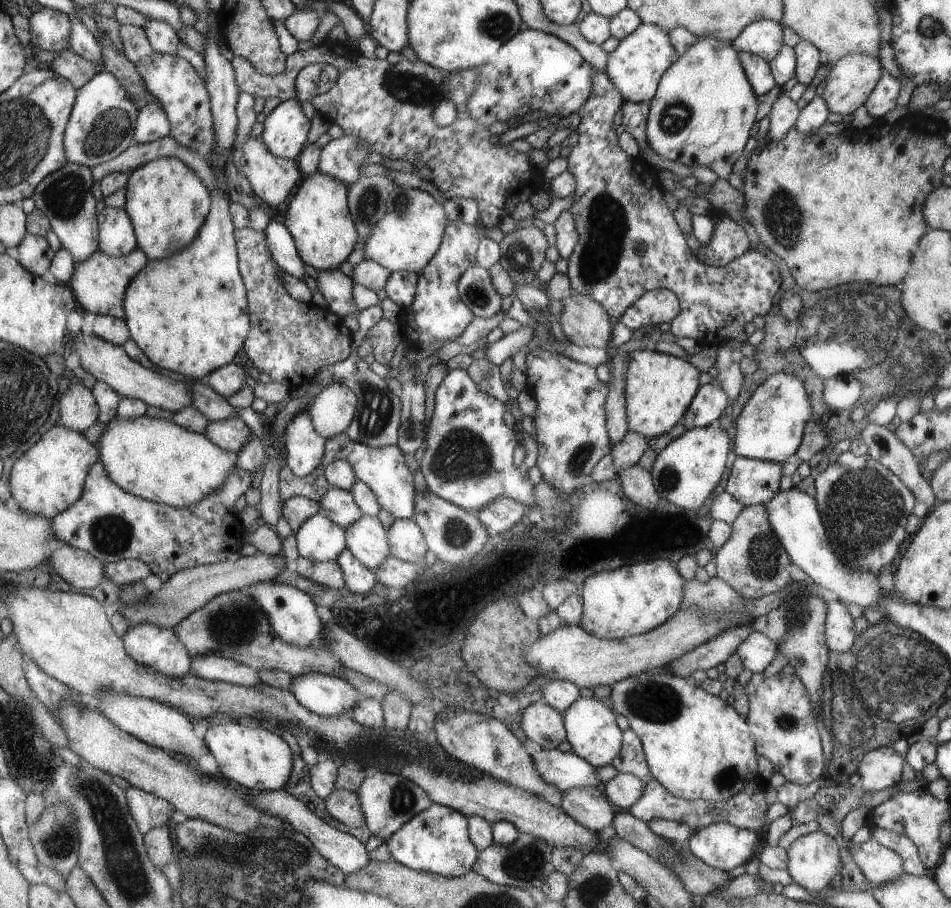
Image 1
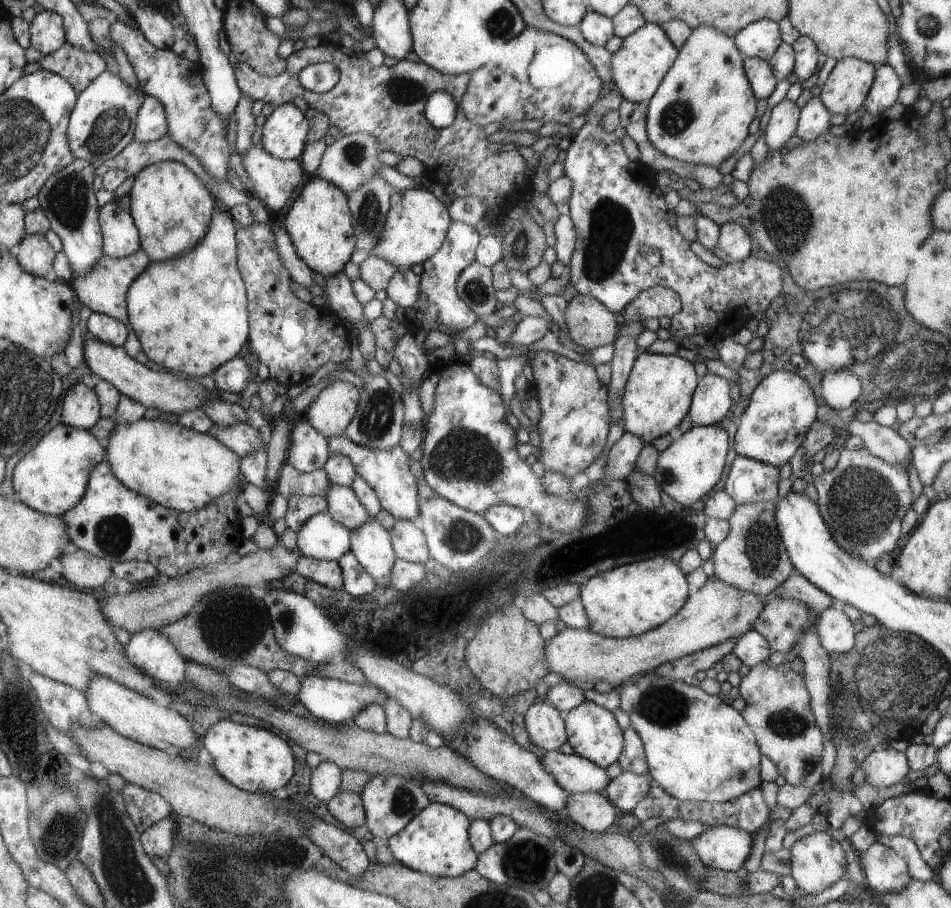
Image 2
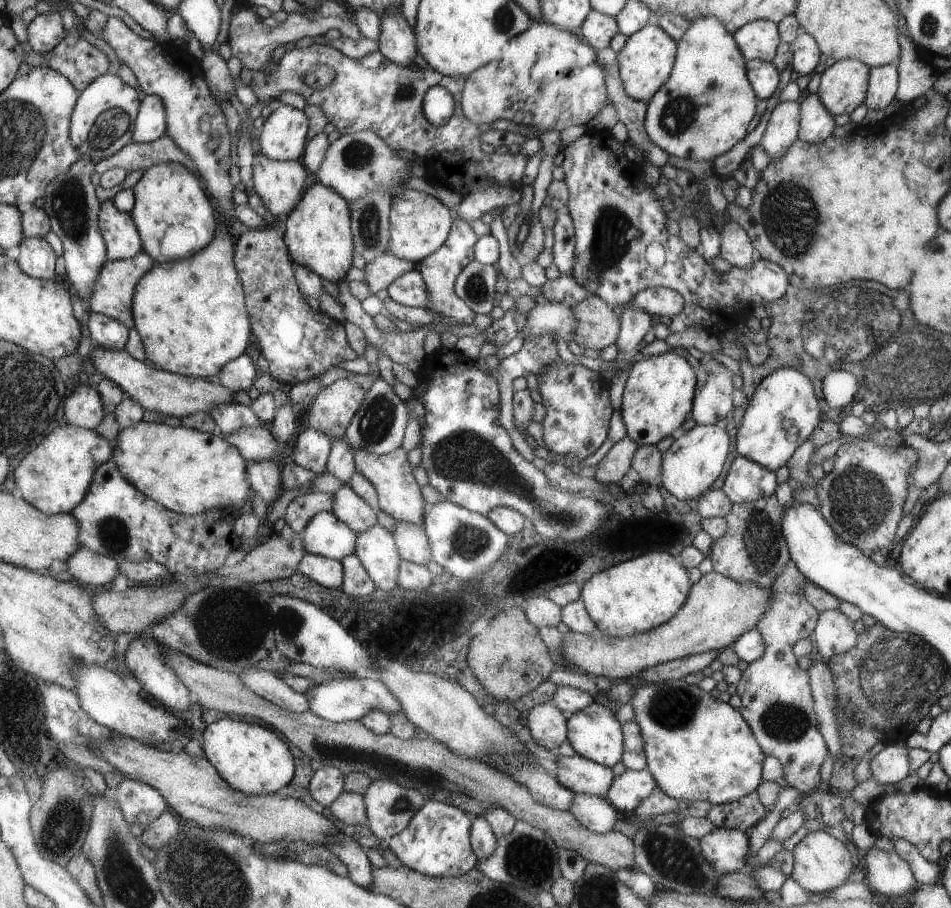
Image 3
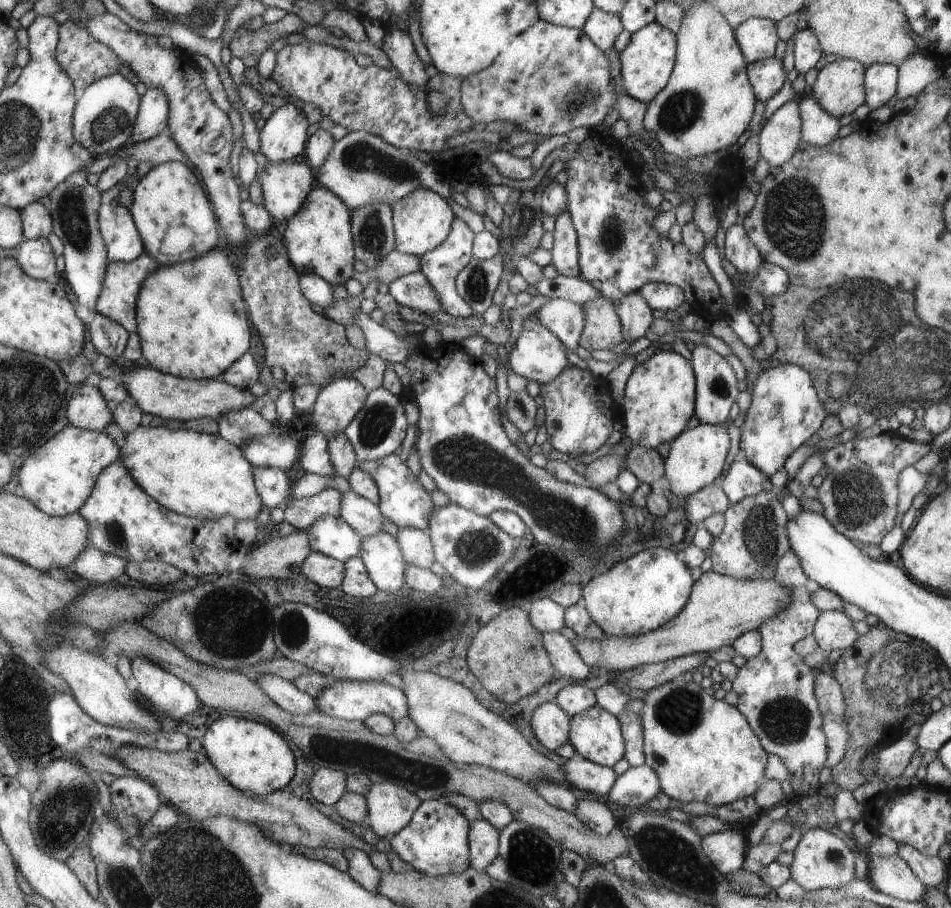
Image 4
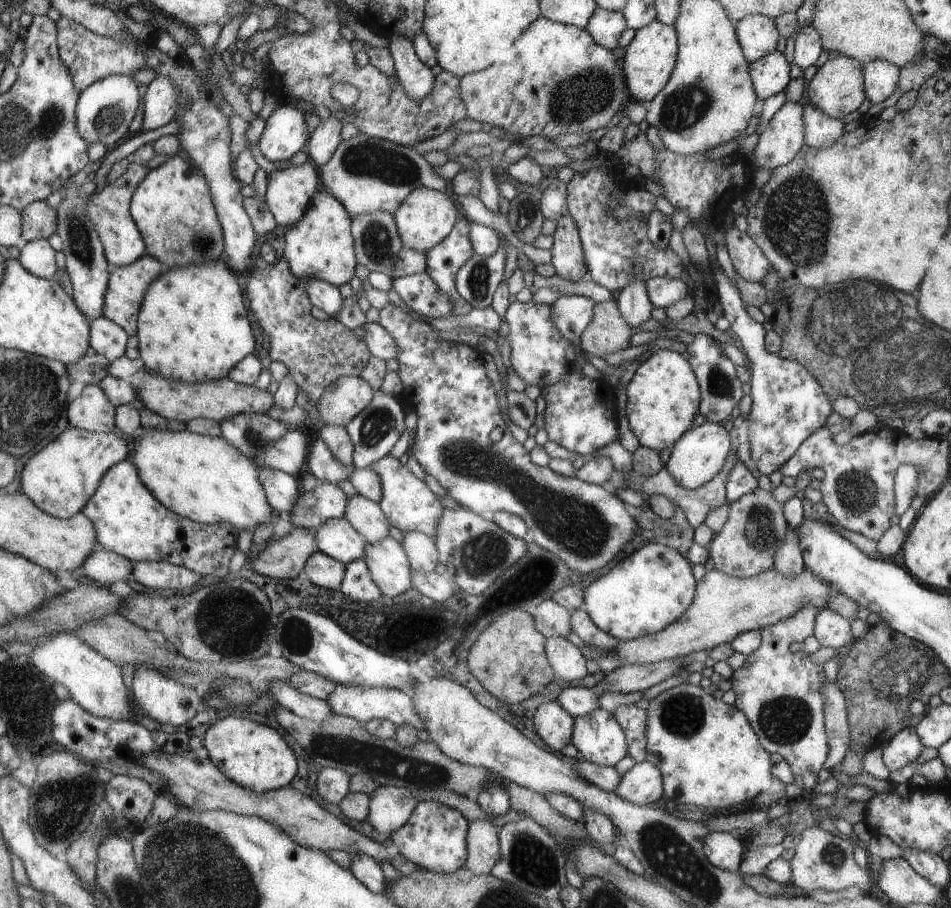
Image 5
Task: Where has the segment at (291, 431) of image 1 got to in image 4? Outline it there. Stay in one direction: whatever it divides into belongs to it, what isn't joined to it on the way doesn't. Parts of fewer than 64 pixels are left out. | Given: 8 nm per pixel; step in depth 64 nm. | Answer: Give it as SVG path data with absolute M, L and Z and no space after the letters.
M316 431L304 439L298 466L306 473L326 477L335 475L335 467L329 454L328 438L324 433Z

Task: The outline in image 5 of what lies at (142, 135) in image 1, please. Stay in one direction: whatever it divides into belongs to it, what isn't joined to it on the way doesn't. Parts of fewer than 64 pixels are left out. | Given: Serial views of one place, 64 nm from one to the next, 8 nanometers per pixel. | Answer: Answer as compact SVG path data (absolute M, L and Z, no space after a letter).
M158 76L144 89L146 98L144 100L144 113L142 126L138 134L155 130L160 126L165 126L176 116L180 92L172 84L172 80L166 76Z

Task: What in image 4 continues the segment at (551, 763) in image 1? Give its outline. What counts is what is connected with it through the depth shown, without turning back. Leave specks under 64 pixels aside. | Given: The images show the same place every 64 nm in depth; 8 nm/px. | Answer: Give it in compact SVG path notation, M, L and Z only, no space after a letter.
M580 756L567 761L563 770L569 783L574 783L579 790L606 797L614 782L617 780L616 772L612 767L604 767Z

